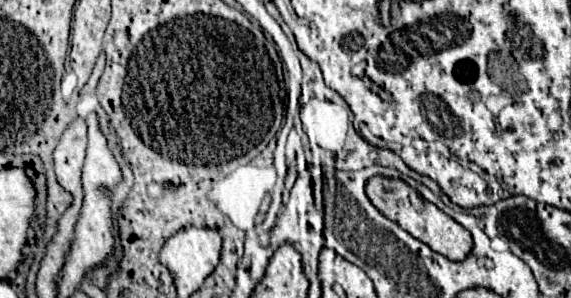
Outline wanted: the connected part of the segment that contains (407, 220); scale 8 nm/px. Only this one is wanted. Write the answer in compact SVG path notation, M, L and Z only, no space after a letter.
M375 176L367 182L365 188L369 200L377 206L379 212L383 212L389 220L397 222L403 230L407 230L413 238L421 240L423 244L427 244L431 250L443 254L445 258L453 260L453 262L463 262L471 250L473 250L473 238L471 234L457 224L451 216L447 216L445 212L441 212L435 204L423 200L409 184L405 184L403 180L391 180L391 178L383 178L383 176Z

